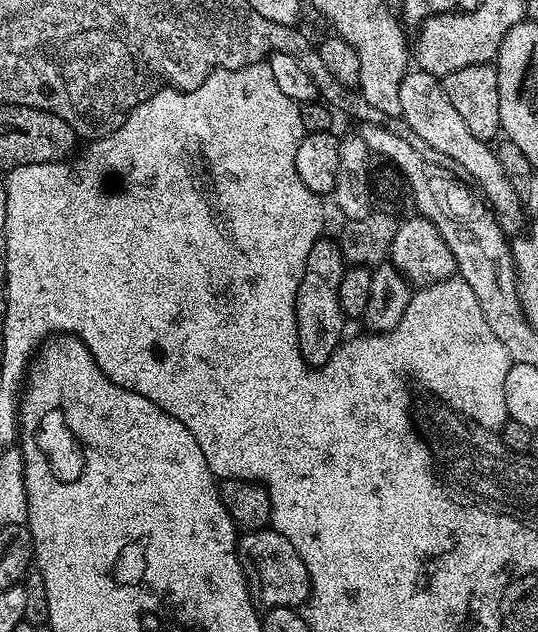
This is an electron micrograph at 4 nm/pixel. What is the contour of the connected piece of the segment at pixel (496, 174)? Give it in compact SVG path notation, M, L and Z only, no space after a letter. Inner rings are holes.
M419 69L409 70L400 83L400 115L408 122L409 129L421 139L419 142L425 148L433 147L437 156L445 155L440 157L449 164L457 163L452 165L461 172L464 170L463 174L473 184L480 183L479 190L483 198L501 220L519 217L522 198L516 191L511 177L503 171L495 150L485 140L474 137L470 129L466 129L466 121L462 121L462 117L458 117L458 109L450 105L450 97L446 97L443 82L437 76Z

